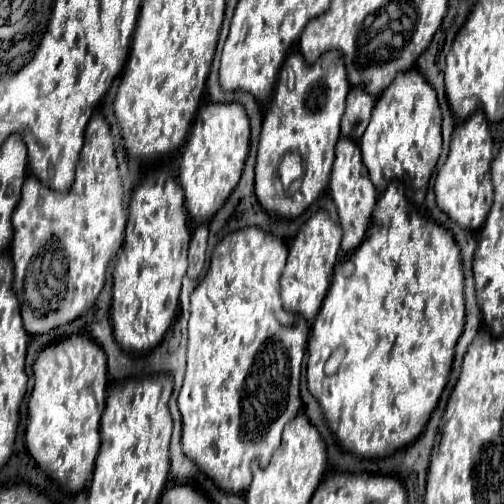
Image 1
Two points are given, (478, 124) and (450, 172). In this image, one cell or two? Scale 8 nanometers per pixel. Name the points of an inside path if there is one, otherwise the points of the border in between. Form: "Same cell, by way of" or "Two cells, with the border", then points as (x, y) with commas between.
Same cell, by way of (457, 153), (448, 170)

